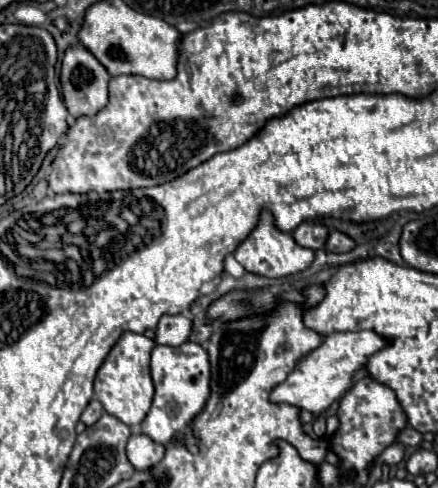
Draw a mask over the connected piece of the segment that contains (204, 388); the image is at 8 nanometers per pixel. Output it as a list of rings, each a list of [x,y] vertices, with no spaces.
[[[185,341],[179,347],[155,345],[151,353],[151,377],[155,383],[155,397],[147,417],[141,423],[141,433],[155,443],[181,443],[191,453],[197,453],[197,437],[191,423],[193,417],[205,409],[205,401],[211,393],[211,365],[207,351],[193,341]]]

